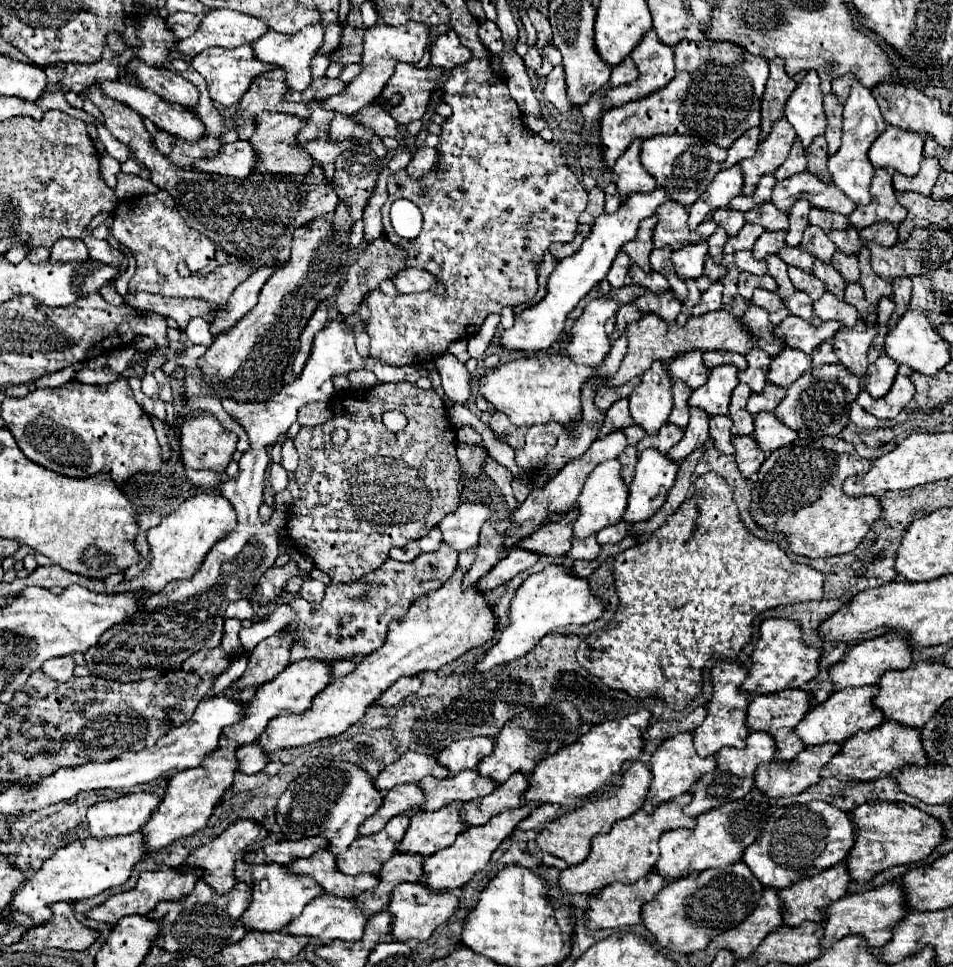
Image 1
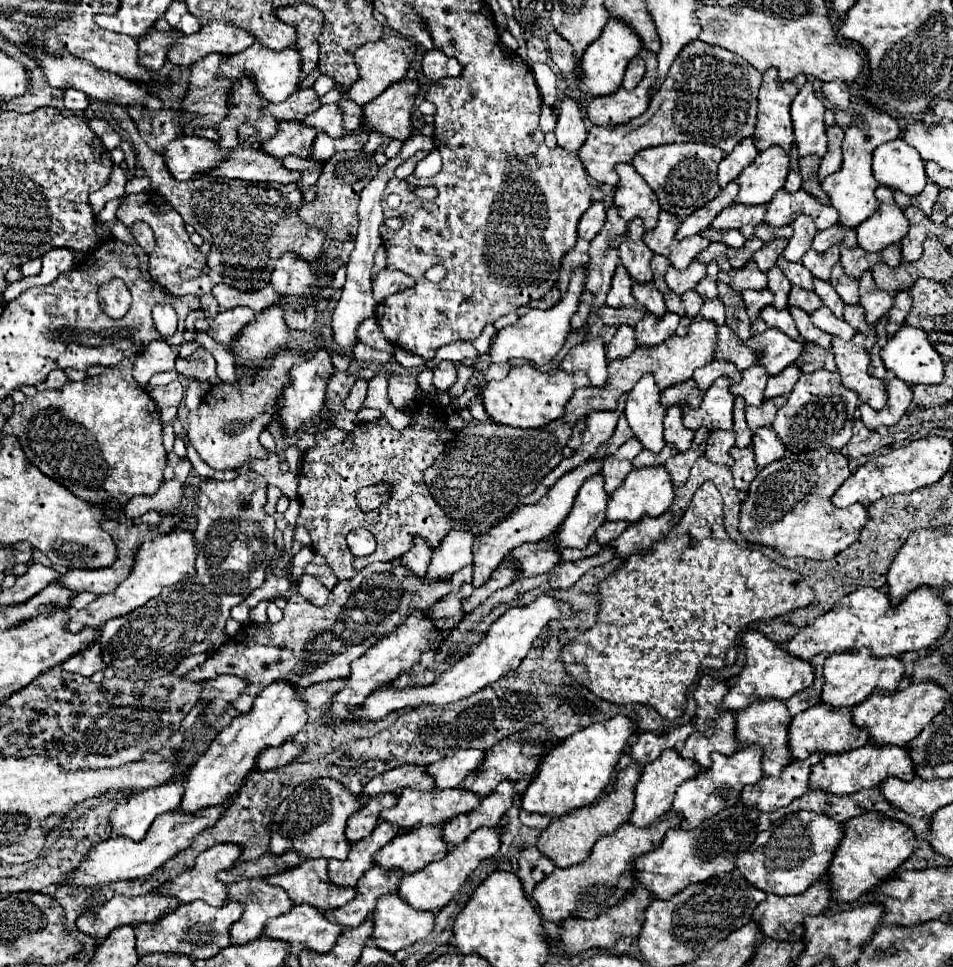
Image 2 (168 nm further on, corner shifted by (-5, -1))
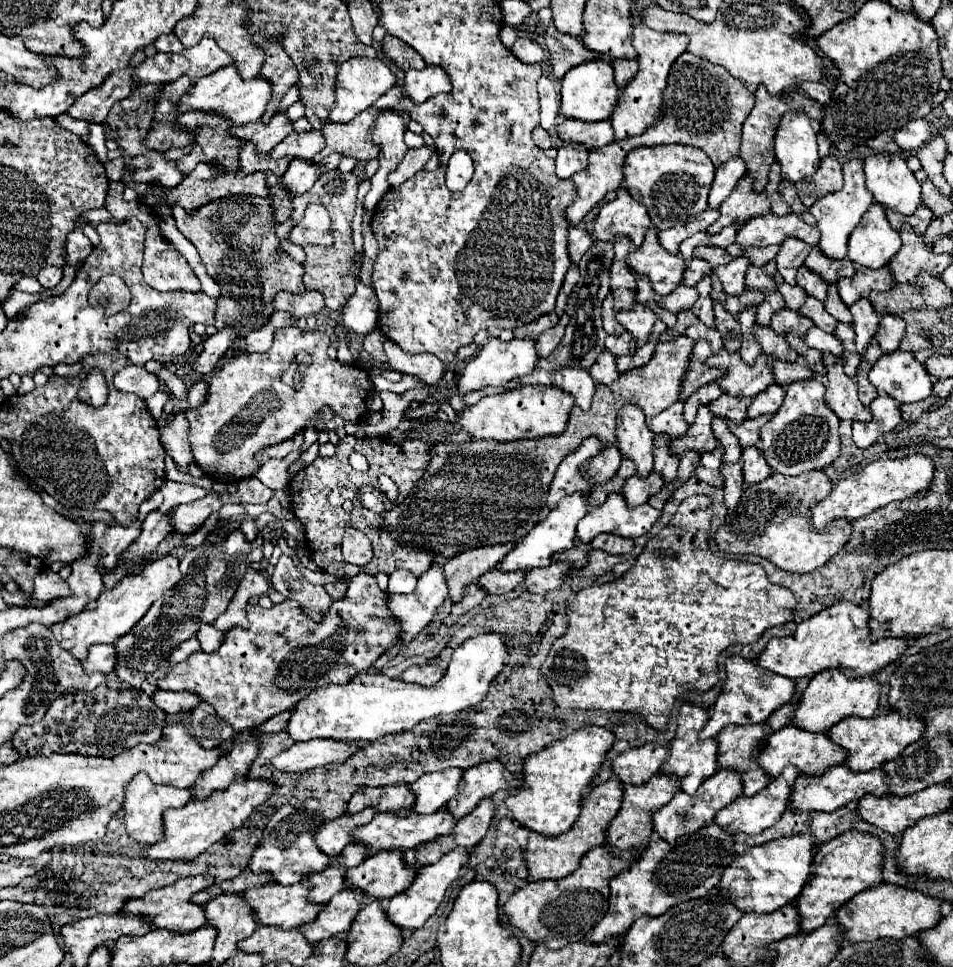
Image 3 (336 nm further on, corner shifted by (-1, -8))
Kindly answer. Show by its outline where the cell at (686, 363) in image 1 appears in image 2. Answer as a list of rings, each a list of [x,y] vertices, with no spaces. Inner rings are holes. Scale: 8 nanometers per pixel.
[[[685,380],[685,382],[679,382],[675,386],[669,386],[667,390],[661,392],[661,400],[665,402],[665,406],[671,406],[671,404],[691,404],[691,406],[699,406],[701,400],[703,400],[703,394],[695,380]]]

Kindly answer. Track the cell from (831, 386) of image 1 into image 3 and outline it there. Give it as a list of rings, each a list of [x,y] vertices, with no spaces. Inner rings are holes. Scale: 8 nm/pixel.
[[[801,379],[787,385],[783,405],[759,431],[761,449],[773,473],[801,475],[807,471],[819,471],[839,457],[839,421],[829,413],[829,409],[825,409],[823,395],[825,385],[817,379]]]

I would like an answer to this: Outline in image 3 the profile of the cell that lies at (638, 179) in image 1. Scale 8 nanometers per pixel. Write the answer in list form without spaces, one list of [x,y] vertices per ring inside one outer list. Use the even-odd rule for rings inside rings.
[[[621,187],[617,191],[617,199],[601,207],[593,225],[593,237],[597,241],[613,241],[617,235],[625,235],[635,247],[639,247],[649,227],[651,219],[647,215],[647,209],[629,197],[629,193],[625,193]]]

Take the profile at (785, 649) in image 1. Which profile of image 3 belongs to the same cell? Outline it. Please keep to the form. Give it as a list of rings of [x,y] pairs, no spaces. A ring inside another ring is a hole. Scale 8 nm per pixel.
[[[727,657],[725,659],[725,671],[727,681],[713,705],[713,715],[709,713],[709,721],[699,733],[701,739],[715,737],[725,725],[757,725],[765,723],[767,717],[781,705],[789,703],[793,699],[795,687],[793,681],[787,677],[777,677],[775,673],[769,673],[755,665],[755,661],[747,661],[743,657]]]

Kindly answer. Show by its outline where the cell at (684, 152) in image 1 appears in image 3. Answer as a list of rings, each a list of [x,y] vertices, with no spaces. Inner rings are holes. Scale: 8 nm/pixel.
[[[689,145],[637,147],[627,153],[623,163],[625,189],[645,205],[657,229],[675,227],[707,209],[707,193],[713,183],[715,167],[709,157]]]

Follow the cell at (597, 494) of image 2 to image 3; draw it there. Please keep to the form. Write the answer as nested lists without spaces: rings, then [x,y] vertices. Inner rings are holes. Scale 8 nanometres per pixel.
[[[573,493],[569,497],[565,497],[563,501],[559,501],[547,515],[547,519],[539,521],[533,527],[533,533],[529,533],[529,537],[523,537],[497,565],[497,569],[501,571],[531,571],[533,567],[547,567],[551,563],[551,555],[555,551],[565,551],[573,547],[573,539],[575,539],[575,525],[579,523],[581,517],[587,515],[591,507],[587,505],[587,497],[581,493]]]

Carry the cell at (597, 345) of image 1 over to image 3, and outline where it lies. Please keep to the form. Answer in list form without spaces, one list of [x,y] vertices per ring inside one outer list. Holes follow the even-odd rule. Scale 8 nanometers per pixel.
[[[561,369],[555,373],[555,383],[557,389],[569,393],[575,397],[575,405],[581,411],[587,411],[595,393],[595,383],[589,375],[589,371],[583,369]]]

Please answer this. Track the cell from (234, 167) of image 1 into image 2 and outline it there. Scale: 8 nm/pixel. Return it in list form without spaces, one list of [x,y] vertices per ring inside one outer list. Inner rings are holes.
[[[183,136],[173,140],[163,156],[169,172],[177,180],[191,180],[197,174],[205,174],[207,170],[215,170],[227,156],[229,148],[221,148],[215,140],[199,138],[199,136]]]

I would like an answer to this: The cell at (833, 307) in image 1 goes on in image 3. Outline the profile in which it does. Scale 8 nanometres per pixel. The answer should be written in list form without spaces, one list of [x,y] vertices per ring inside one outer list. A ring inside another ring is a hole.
[[[811,327],[811,329],[809,329],[809,333],[805,335],[805,343],[807,343],[811,349],[829,351],[829,353],[833,353],[835,357],[839,357],[839,355],[843,353],[841,341],[837,341],[837,337],[833,337],[833,333],[821,333],[821,329],[817,329],[817,327]]]

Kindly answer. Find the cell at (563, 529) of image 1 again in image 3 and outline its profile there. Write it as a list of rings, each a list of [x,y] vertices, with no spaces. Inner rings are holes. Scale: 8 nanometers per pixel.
[[[491,569],[485,575],[481,575],[479,585],[485,587],[489,595],[501,595],[519,587],[523,579],[525,579],[525,573],[501,573],[497,569]]]

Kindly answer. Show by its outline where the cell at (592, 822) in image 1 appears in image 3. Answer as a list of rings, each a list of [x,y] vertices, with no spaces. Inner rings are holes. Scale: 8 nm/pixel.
[[[611,777],[609,781],[605,781],[601,785],[595,785],[591,789],[591,793],[583,799],[581,815],[567,833],[563,833],[559,837],[553,837],[553,839],[551,837],[541,837],[539,833],[531,833],[529,843],[523,851],[529,877],[533,881],[537,881],[537,879],[563,879],[563,877],[571,875],[579,867],[583,855],[591,847],[605,843],[605,829],[607,829],[609,821],[619,813],[621,799],[623,799],[623,785],[615,777]]]

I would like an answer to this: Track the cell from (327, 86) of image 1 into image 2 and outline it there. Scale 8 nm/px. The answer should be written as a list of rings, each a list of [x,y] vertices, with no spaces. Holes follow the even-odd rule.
[[[301,88],[293,98],[281,104],[267,104],[265,112],[277,120],[301,120],[321,106],[319,94],[313,88]]]

